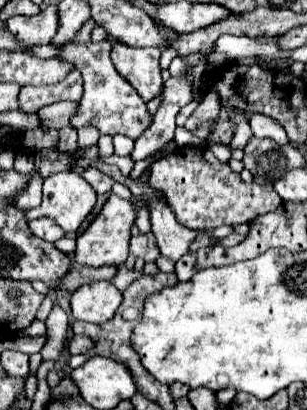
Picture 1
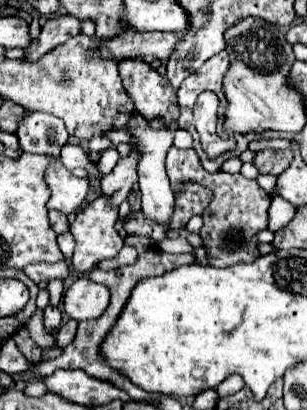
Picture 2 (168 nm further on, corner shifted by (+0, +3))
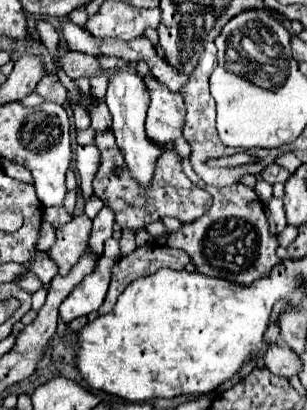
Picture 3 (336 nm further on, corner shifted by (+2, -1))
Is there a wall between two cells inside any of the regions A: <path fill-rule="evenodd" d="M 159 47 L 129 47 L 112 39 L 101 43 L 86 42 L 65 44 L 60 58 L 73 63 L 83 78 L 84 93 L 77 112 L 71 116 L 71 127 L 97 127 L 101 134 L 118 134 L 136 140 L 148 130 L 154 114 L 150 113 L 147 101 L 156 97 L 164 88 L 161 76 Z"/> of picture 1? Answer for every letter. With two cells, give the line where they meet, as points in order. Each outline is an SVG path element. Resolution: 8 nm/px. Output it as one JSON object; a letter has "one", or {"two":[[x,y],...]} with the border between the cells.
{"A":{"two":[[112,41],[110,43],[112,66],[146,102]]}}

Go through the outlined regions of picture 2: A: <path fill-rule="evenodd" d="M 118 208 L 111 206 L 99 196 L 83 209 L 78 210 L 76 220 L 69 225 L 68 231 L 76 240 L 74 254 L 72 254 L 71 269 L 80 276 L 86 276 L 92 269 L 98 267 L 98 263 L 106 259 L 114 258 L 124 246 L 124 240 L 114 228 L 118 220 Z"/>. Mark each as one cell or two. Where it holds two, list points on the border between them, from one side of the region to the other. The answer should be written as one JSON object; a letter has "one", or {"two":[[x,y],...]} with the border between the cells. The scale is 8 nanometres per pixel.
{"A":"one"}

